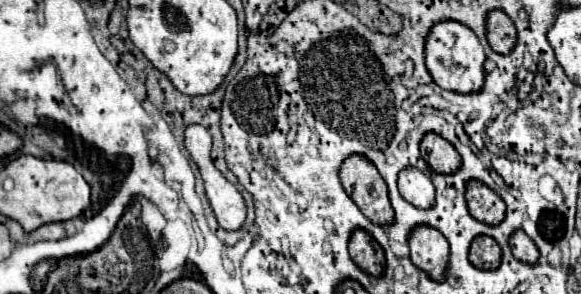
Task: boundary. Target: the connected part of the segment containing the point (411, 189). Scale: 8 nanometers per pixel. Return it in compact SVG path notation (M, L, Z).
M408 166L398 172L398 190L400 196L414 206L428 208L434 202L434 190L430 178L414 166Z

